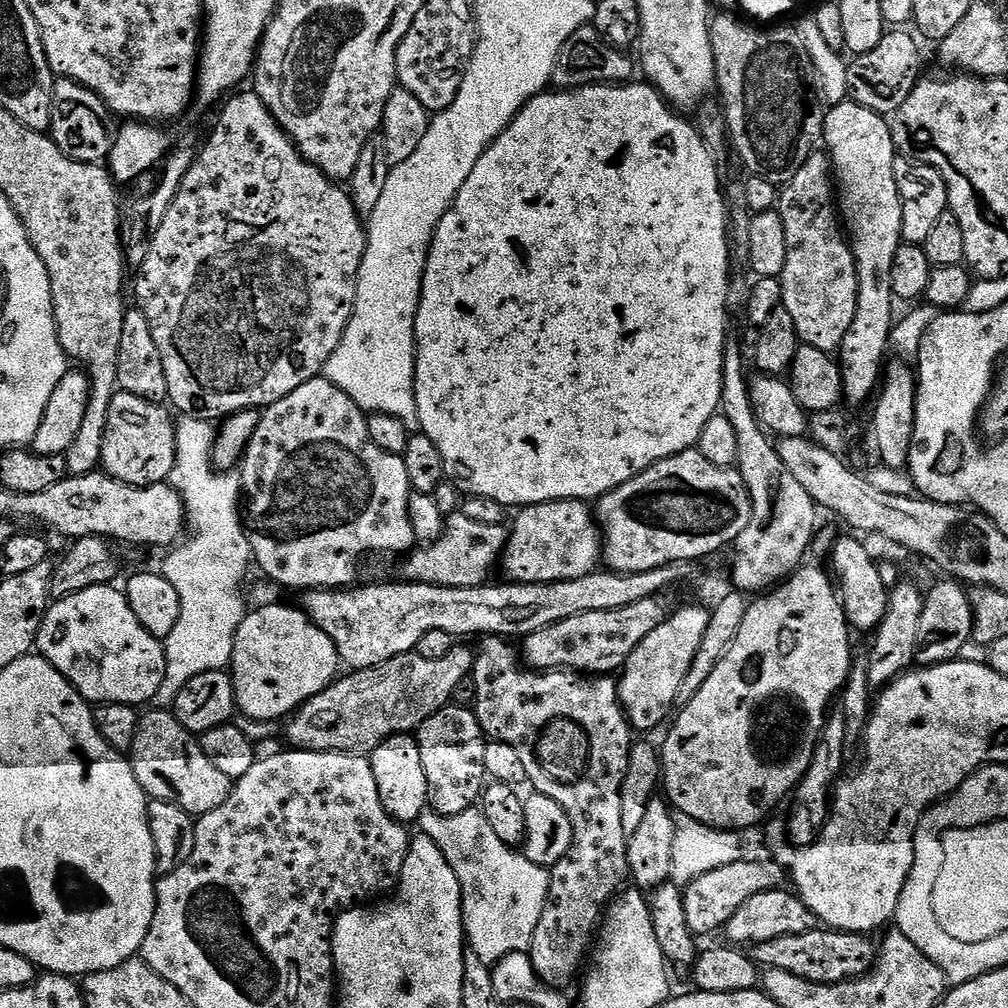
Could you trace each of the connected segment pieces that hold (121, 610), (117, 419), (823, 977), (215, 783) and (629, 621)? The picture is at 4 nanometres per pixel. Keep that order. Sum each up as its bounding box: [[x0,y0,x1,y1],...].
[[36,583,166,706],[102,391,176,488],[750,926,878,984],[130,711,234,818],[523,598,666,673]]

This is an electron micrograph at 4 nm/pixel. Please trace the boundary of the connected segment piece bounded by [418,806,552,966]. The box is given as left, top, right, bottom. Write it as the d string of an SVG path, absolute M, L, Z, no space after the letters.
M476 806L453 816L426 810L420 815L418 828L432 839L442 854L446 854L446 862L450 862L458 878L464 934L470 951L490 966L506 958L506 954L528 952L532 947L534 930L538 930L538 922L542 918L542 910L548 904L552 881L549 869L530 862L523 851L502 842Z

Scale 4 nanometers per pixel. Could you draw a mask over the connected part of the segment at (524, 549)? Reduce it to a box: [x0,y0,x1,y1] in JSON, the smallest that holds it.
[502,500,602,584]

